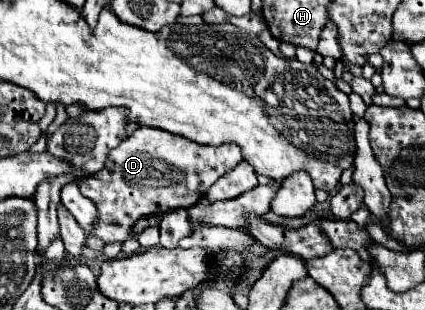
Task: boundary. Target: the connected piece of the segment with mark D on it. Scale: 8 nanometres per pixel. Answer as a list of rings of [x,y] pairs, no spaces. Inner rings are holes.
[[[138,127],[108,155],[104,169],[78,183],[78,187],[82,195],[92,199],[98,207],[100,219],[94,235],[104,243],[126,241],[130,237],[130,227],[138,217],[162,215],[178,207],[192,207],[220,175],[234,169],[240,161],[242,155],[234,143],[200,145],[170,131]]]

